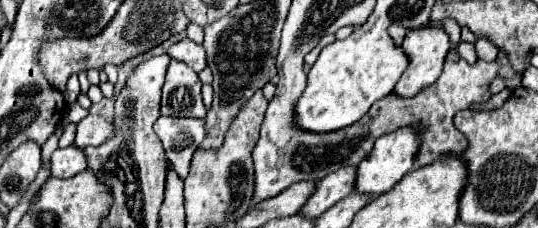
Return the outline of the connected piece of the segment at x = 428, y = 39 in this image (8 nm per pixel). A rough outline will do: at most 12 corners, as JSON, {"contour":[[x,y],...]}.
{"contour":[[438,26],[408,30],[410,64],[394,92],[438,80],[452,44]]}

